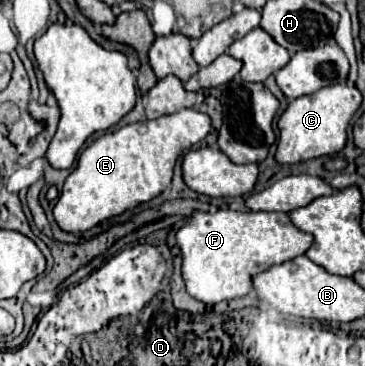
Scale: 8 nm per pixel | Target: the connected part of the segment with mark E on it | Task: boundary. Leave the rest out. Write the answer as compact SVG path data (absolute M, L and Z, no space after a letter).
M181 109L155 121L131 123L119 131L105 133L81 153L77 167L67 177L53 209L57 225L67 233L83 233L105 219L159 197L171 185L177 157L203 141L209 131L209 115L195 109Z

